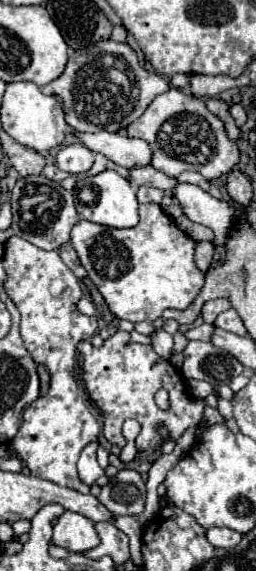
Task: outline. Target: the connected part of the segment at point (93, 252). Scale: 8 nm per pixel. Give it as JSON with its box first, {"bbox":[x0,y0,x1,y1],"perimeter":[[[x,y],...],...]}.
{"bbox":[72,205,204,323],"perimeter":[[[140,205],[140,223],[132,229],[110,229],[80,221],[72,233],[74,245],[90,281],[118,319],[152,323],[166,309],[188,309],[204,287],[204,271],[196,267],[196,243],[182,233],[160,205]]]}

